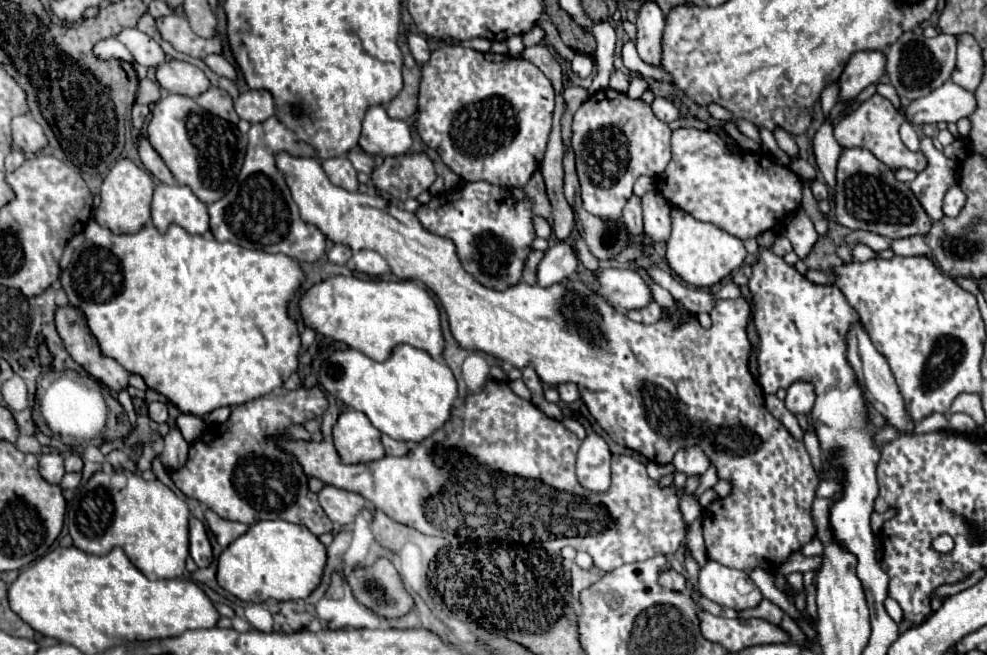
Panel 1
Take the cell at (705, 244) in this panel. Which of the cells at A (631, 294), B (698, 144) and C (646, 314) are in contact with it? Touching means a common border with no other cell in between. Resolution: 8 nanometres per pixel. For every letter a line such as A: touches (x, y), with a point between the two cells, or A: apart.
A: apart
B: touches (709, 222)
C: apart

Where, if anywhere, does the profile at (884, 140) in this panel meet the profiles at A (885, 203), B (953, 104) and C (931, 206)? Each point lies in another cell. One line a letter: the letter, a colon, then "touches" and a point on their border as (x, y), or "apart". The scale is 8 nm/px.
A: touches (873, 154)
B: touches (903, 114)
C: touches (925, 160)

